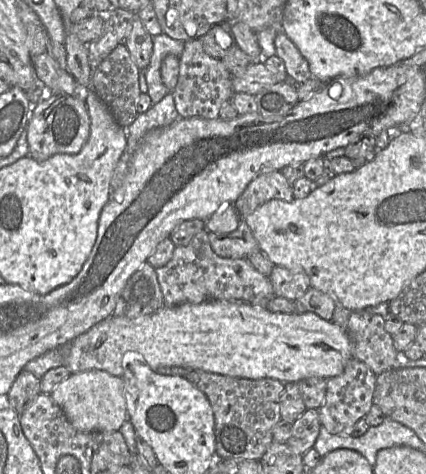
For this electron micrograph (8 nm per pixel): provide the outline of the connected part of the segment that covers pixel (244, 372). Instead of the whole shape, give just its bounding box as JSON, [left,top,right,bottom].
[64,300,351,384]

